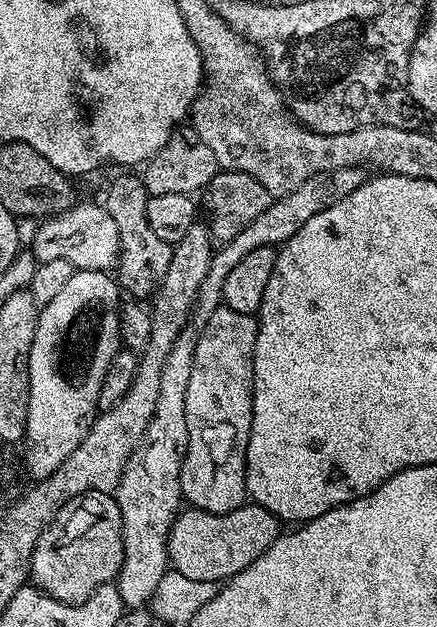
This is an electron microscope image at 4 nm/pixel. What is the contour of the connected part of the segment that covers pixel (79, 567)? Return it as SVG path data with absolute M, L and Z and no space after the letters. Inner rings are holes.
M84 491L79 497L67 501L49 522L49 528L39 537L35 553L29 558L32 586L55 601L82 603L104 585L113 583L123 565L123 521L116 498L108 491Z

